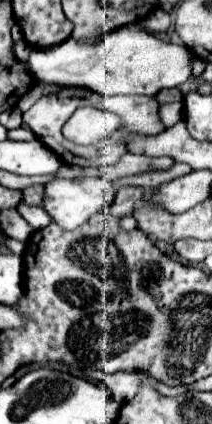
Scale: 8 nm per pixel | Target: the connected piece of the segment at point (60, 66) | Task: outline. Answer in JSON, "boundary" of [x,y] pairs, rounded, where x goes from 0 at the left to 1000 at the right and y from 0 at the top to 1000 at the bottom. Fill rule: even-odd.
{"boundary":[[[618,57],[561,71],[533,71],[458,104],[401,104],[401,99],[363,99],[325,90],[241,113],[151,116],[146,132],[137,132],[137,160],[175,193],[382,203],[382,208],[448,212],[486,226],[552,226],[552,222],[731,226],[769,208],[854,203],[901,179],[901,123],[882,142],[873,113],[844,113],[816,104],[797,104],[797,113],[769,113],[769,118],[750,104],[750,123],[741,113],[722,118],[712,108],[693,108],[684,118],[684,104],[675,104],[684,85],[712,85],[712,80]],[[788,146],[797,151],[816,146],[816,156],[788,156]],[[788,160],[816,160],[816,165],[788,165]]]}

